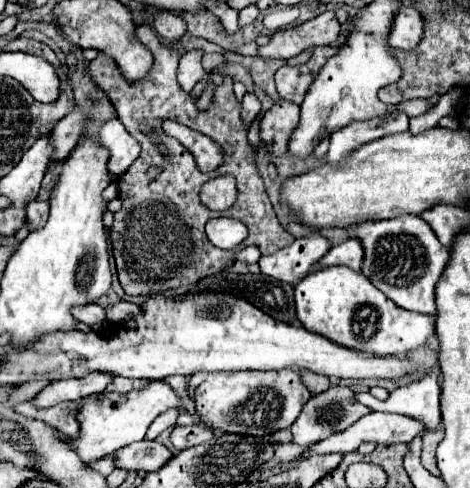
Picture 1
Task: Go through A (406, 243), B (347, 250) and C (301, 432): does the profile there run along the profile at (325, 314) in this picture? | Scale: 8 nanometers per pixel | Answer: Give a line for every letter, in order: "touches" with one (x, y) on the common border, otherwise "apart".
A: touches (392, 300)
B: touches (339, 264)
C: apart

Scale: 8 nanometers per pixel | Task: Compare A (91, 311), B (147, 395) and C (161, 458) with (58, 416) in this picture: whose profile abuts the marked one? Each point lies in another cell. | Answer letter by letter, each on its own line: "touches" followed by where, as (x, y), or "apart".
A: apart
B: touches (78, 421)
C: apart

